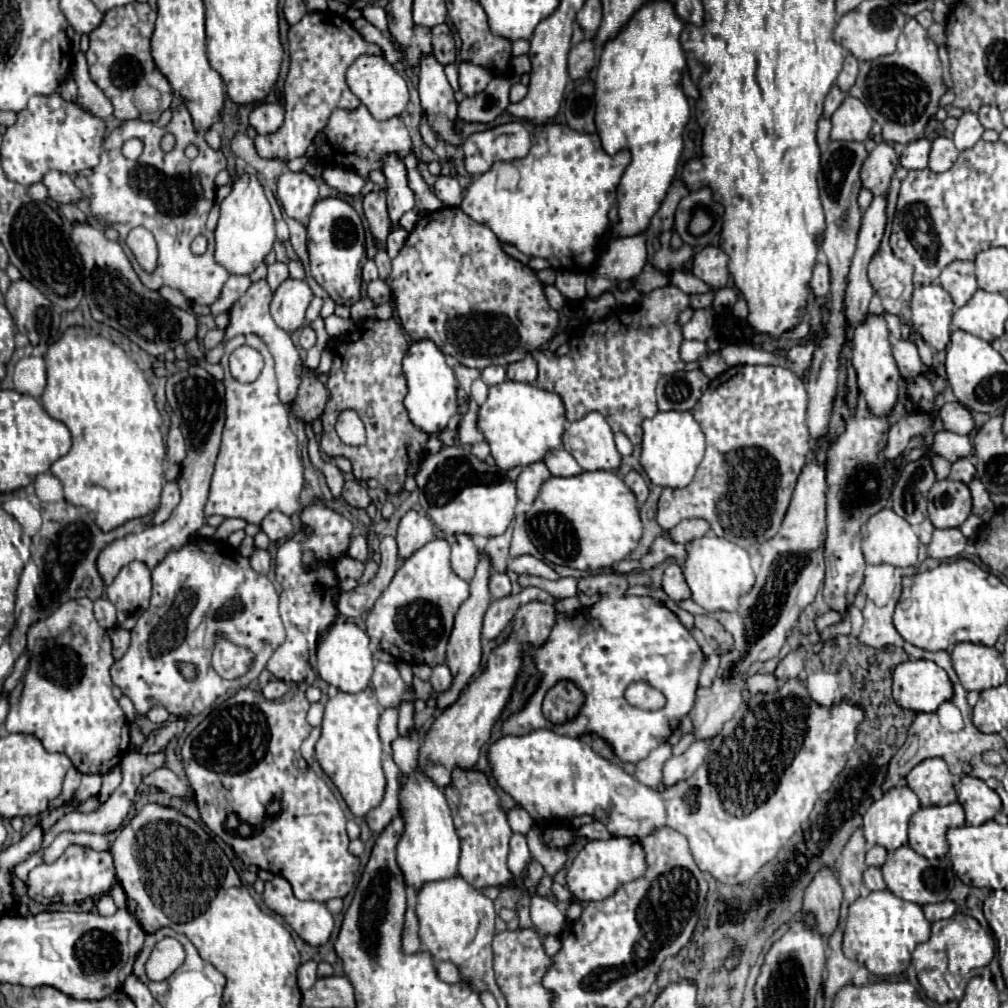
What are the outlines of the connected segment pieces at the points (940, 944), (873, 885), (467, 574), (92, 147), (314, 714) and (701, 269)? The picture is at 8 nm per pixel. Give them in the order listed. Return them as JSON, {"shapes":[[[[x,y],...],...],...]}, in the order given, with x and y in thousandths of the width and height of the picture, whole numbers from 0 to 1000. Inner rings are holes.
{"shapes":[[[[946,907],[942,913],[931,913],[925,917],[925,929],[921,935],[909,938],[909,942],[905,944],[905,956],[919,988],[923,992],[929,992],[931,996],[937,996],[942,992],[952,992],[962,970],[978,960],[984,948],[986,933],[970,917],[970,913],[956,907]]],[[[861,861],[857,865],[857,879],[861,883],[879,883],[879,875],[875,871],[875,865],[873,861]]],[[[452,530],[448,540],[448,565],[462,577],[468,575],[472,560],[476,558],[476,546],[470,542],[464,530]]],[[[60,93],[34,95],[28,105],[18,111],[18,119],[4,133],[2,167],[8,179],[22,185],[40,181],[48,169],[75,173],[97,163],[105,123],[103,119],[83,111],[77,103],[65,101]]],[[[317,696],[310,698],[308,704],[306,704],[306,716],[308,716],[310,720],[317,722],[317,720],[319,720],[319,712],[321,712],[321,700],[319,700]]],[[[700,244],[688,252],[687,272],[708,288],[718,286],[722,280],[722,254],[710,244]]]]}

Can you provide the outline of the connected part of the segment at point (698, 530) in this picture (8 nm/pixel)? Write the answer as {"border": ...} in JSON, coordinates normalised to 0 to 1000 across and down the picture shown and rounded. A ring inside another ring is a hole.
{"border":[[[685,514],[685,516],[677,516],[675,520],[671,520],[671,524],[667,524],[667,528],[665,528],[665,534],[673,540],[681,540],[688,534],[702,530],[702,528],[704,528],[704,522],[700,516]]]}

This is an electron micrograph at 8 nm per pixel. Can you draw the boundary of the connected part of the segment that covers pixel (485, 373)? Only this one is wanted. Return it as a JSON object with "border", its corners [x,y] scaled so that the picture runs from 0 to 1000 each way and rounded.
{"border":[[[484,363],[476,369],[476,375],[484,381],[484,383],[490,383],[490,381],[496,381],[502,377],[502,365],[496,365],[496,363]]]}

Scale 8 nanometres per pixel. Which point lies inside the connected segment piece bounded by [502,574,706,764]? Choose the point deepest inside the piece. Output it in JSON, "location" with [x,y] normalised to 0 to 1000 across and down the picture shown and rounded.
{"location":[616,634]}

